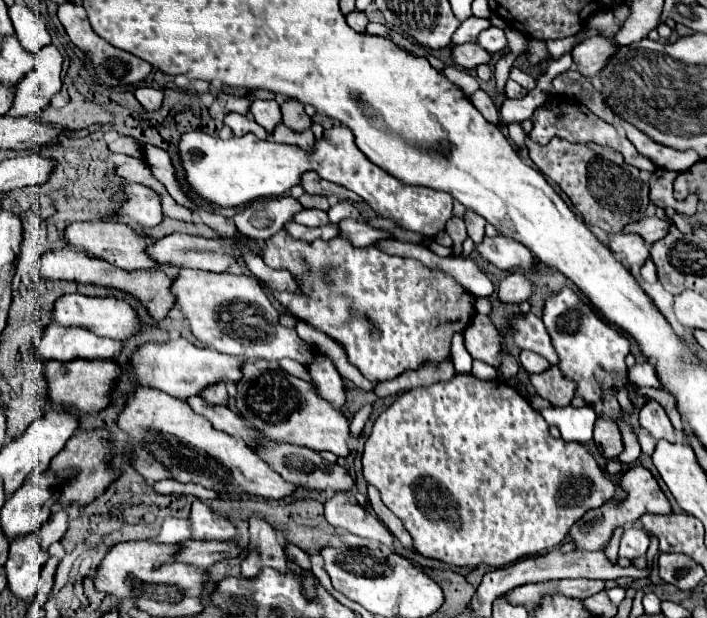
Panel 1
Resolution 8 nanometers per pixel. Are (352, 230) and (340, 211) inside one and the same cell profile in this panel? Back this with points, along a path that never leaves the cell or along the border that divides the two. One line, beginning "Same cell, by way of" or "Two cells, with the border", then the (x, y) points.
Two cells, with the border (337, 225), (340, 221), (343, 220), (362, 219)

